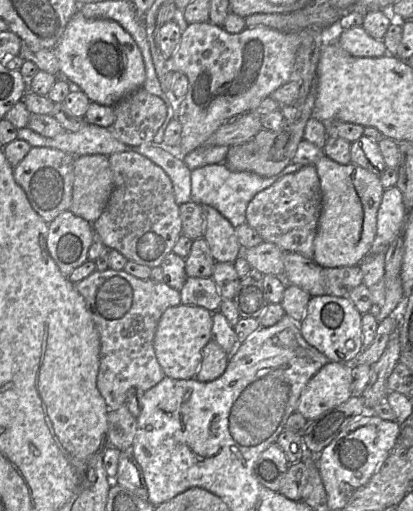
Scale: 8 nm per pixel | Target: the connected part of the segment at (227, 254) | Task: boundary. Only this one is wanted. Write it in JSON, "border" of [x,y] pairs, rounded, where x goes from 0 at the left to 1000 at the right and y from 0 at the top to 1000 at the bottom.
{"border":[[[487,399],[494,425],[492,466],[523,513],[567,515],[586,499],[569,444],[521,407]]]}

